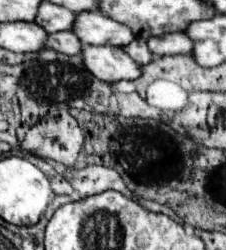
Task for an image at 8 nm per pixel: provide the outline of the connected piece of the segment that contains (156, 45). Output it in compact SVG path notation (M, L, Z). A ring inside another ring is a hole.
M167 33L161 37L149 39L149 49L163 57L163 55L191 55L193 53L193 41L187 37L187 33Z

